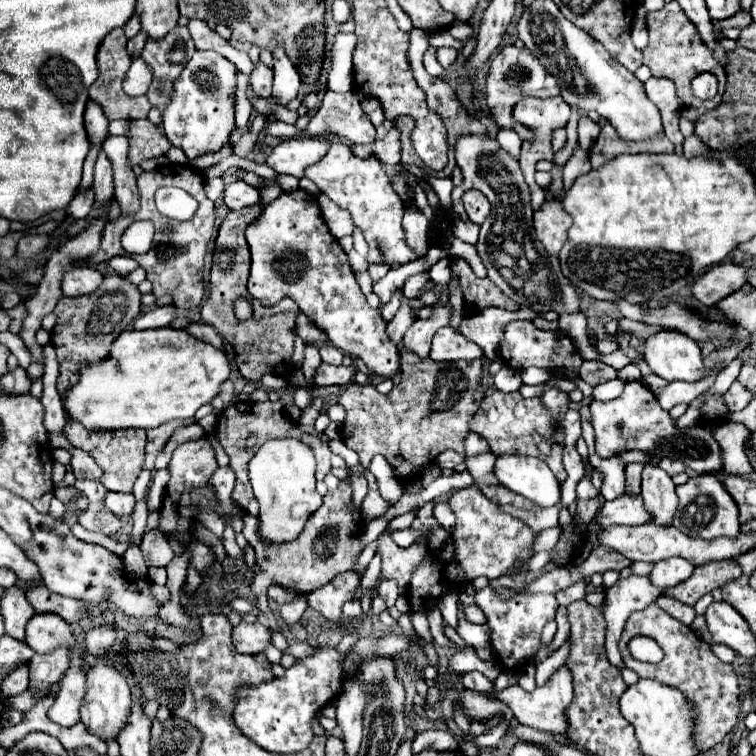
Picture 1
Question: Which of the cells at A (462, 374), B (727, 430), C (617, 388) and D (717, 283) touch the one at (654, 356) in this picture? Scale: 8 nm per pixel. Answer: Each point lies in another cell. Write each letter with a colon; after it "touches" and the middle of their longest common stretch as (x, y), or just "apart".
A: apart
B: apart
C: apart
D: apart

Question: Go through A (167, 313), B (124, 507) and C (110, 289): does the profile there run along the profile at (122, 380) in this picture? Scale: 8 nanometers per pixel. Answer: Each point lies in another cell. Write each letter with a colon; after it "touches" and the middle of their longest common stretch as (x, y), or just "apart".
A: touches (149, 328)
B: apart
C: touches (95, 362)

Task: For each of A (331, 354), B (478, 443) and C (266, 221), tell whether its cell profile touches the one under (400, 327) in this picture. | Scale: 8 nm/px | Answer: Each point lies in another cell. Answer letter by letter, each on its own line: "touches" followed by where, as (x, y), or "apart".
A: apart
B: apart
C: touches (388, 335)

